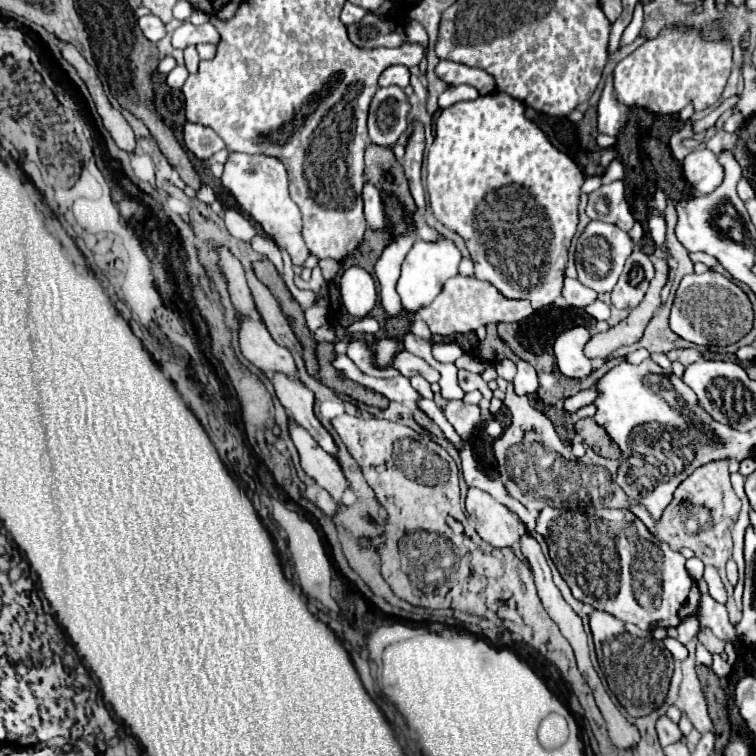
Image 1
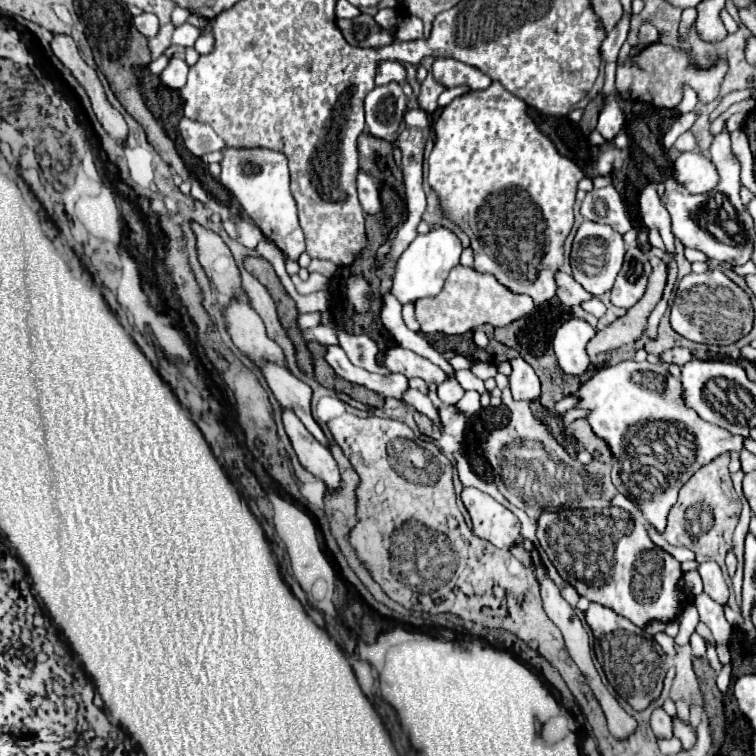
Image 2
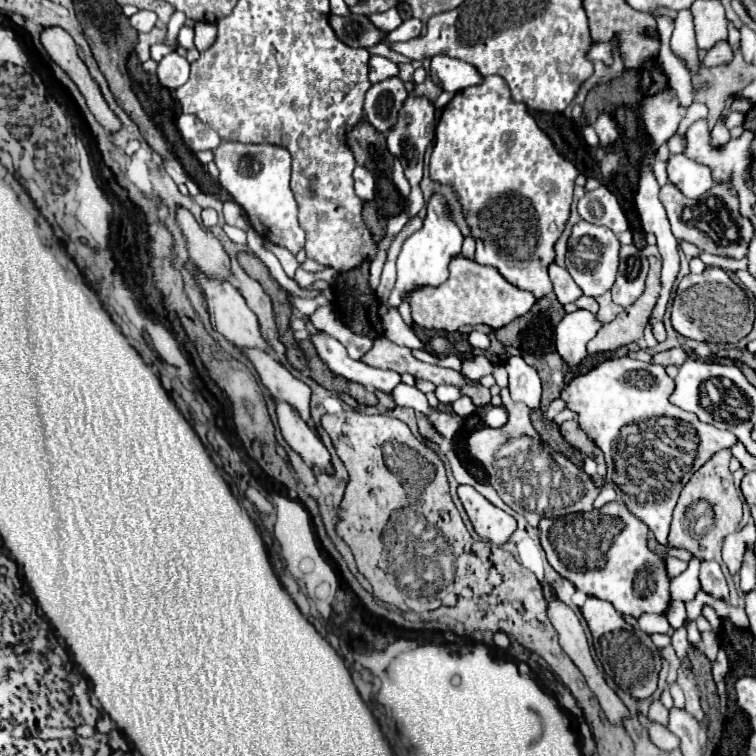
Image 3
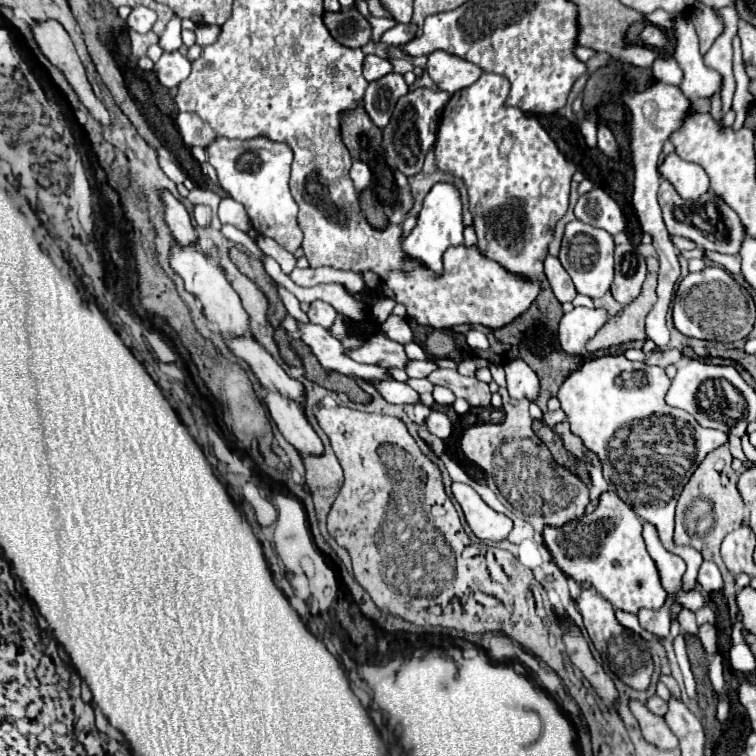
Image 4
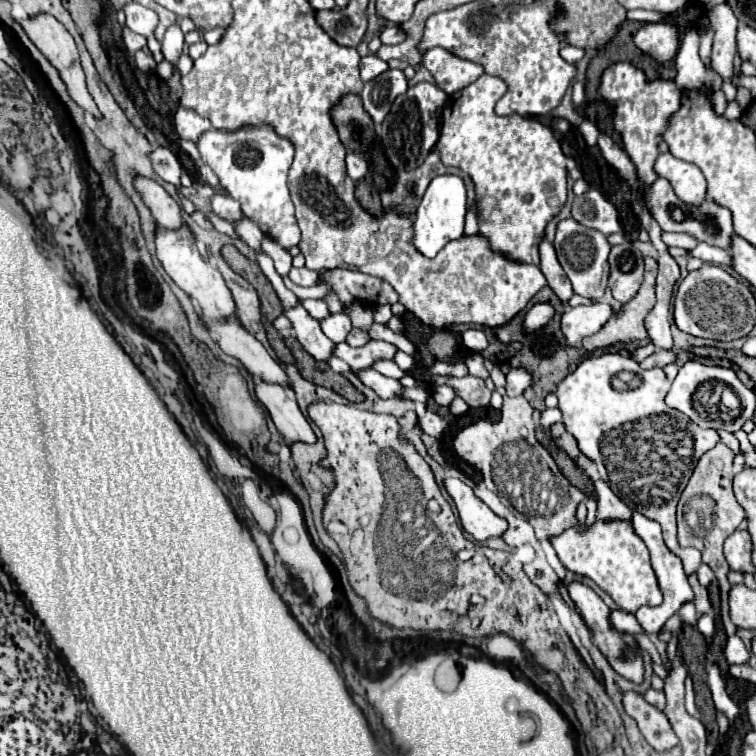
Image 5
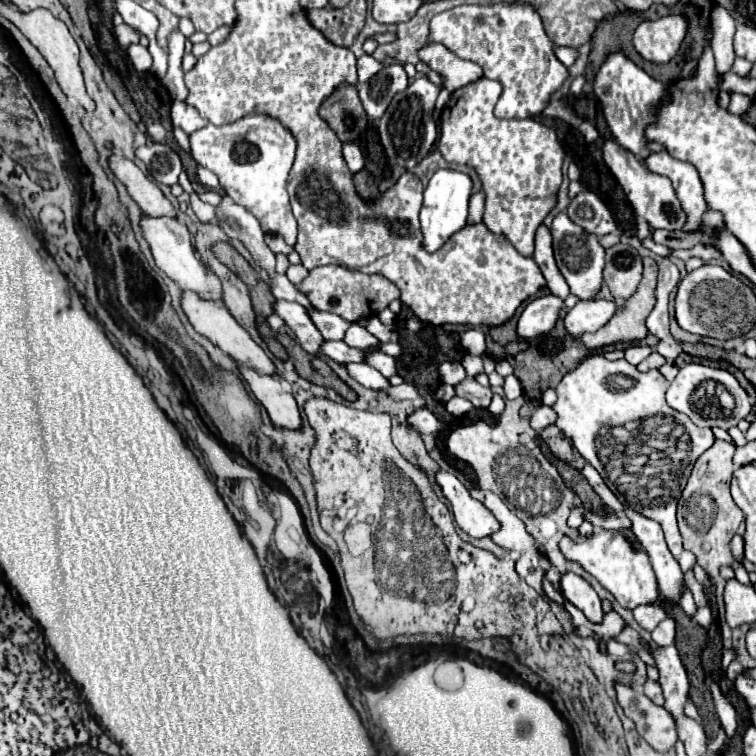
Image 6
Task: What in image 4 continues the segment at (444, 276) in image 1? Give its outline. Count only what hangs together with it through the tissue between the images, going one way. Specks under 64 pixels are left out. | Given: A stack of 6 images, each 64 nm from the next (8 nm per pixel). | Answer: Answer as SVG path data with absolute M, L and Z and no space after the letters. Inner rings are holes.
M434 184L434 188L428 192L428 196L424 198L424 206L422 212L418 216L418 224L412 230L412 234L408 238L404 238L402 242L402 252L404 258L410 260L418 260L420 264L424 264L428 270L432 270L436 276L444 274L442 268L442 256L448 248L452 246L460 246L464 242L462 236L462 202L460 202L460 194L452 184ZM384 298L384 300L376 300L374 306L372 306L372 316L376 322L384 322L390 314L392 314L392 308L396 306L396 300L394 298Z

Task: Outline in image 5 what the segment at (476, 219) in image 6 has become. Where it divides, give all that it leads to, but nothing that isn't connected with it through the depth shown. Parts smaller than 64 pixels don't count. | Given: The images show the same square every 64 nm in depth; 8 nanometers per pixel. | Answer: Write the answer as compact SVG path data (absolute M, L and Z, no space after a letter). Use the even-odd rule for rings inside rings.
M476 204L472 206L472 210L468 212L468 216L466 216L466 228L464 228L464 234L466 236L476 236L476 232L478 232L478 220L476 220Z

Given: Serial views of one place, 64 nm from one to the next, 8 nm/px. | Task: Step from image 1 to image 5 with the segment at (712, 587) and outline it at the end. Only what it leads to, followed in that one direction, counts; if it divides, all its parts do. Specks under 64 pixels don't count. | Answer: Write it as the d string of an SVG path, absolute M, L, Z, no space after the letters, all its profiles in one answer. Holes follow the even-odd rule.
M702 563L696 572L698 581L702 586L710 586L710 584L716 582L716 578L714 578L713 570L706 564Z

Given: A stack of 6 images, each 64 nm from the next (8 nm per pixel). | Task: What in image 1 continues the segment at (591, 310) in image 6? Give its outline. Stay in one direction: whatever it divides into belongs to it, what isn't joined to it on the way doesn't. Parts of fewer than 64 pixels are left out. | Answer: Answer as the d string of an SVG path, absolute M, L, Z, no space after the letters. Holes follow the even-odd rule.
M574 326L556 338L556 364L566 378L586 378L592 372L592 362L582 352L588 340L590 332L584 326Z

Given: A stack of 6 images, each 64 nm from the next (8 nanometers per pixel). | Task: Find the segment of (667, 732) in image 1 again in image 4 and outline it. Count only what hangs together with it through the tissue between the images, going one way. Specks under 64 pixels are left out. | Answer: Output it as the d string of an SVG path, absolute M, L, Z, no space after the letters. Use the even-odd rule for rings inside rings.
M652 696L646 706L648 706L648 710L650 710L652 714L656 714L656 716L664 716L664 714L668 712L668 704L666 704L662 698L658 698L658 696Z

